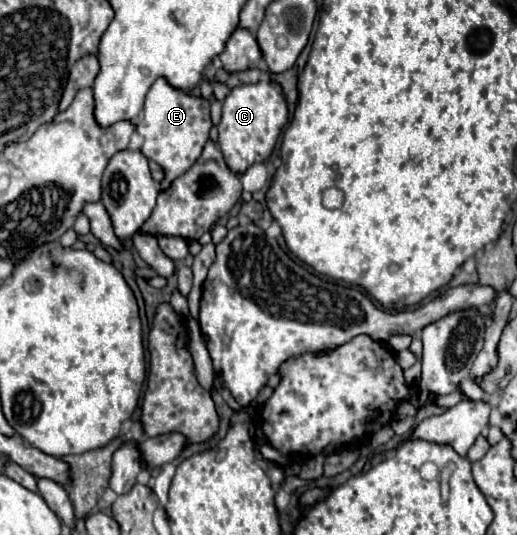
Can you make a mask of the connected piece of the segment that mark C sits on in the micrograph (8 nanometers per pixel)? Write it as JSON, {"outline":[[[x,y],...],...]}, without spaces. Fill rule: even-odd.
{"outline":[[[257,82],[257,84],[241,84],[231,88],[227,98],[223,100],[223,114],[219,122],[219,148],[227,158],[227,166],[241,174],[255,162],[265,162],[289,120],[287,102],[283,98],[283,90],[277,82]]]}

